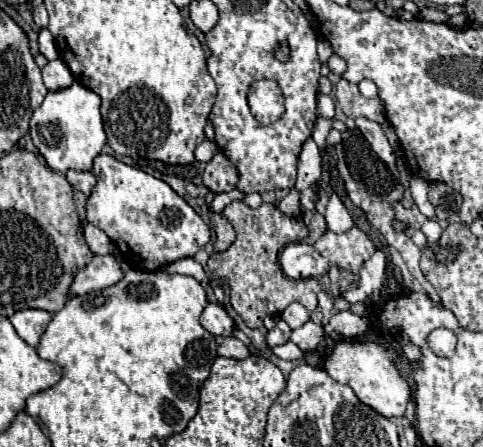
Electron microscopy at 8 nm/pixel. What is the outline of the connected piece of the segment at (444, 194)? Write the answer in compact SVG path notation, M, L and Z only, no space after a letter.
M433 182L429 188L429 202L435 206L435 214L439 222L451 222L457 218L461 206L461 194L449 188L447 184Z

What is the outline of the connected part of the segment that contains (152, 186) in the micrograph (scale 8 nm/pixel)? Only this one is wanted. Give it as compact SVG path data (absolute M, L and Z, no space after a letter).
M99 154L93 160L91 172L97 182L87 196L87 222L101 228L125 258L131 250L131 268L155 272L175 260L195 256L211 240L209 226L163 180L131 168L109 154Z

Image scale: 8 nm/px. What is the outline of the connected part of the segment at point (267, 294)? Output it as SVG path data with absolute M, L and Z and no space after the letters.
M235 200L225 206L225 218L233 224L237 238L225 250L209 260L209 270L231 286L231 306L249 328L263 328L265 316L279 316L291 302L303 304L309 312L317 308L317 294L323 290L317 278L290 279L279 266L279 252L291 242L303 242L309 234L303 220L289 218L273 204L249 208L245 202Z

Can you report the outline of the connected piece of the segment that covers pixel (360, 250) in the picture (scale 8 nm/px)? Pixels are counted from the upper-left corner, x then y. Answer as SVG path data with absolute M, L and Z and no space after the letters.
M351 228L343 234L327 230L314 244L315 250L329 260L331 266L347 270L353 276L359 276L363 264L373 256L373 242L359 230Z

